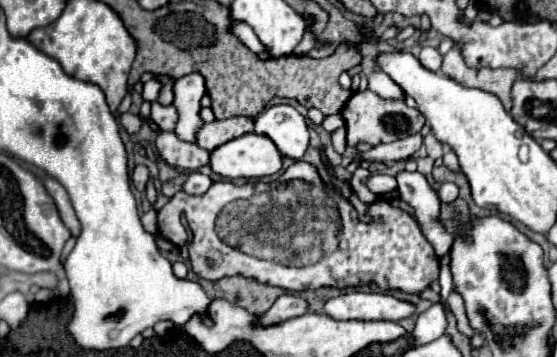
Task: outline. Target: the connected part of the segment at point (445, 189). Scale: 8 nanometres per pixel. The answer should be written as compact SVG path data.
M445 182L439 186L439 197L446 203L452 203L459 196L459 188L453 182Z

